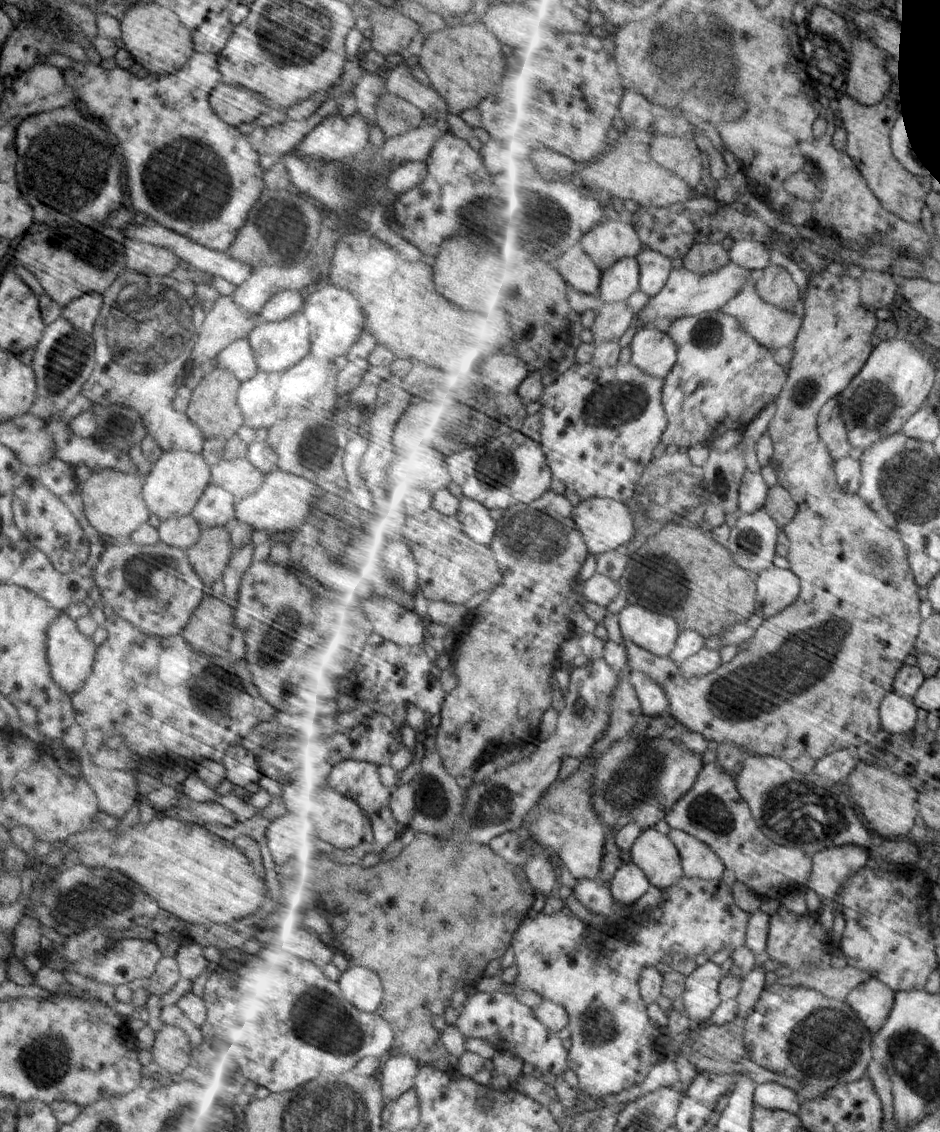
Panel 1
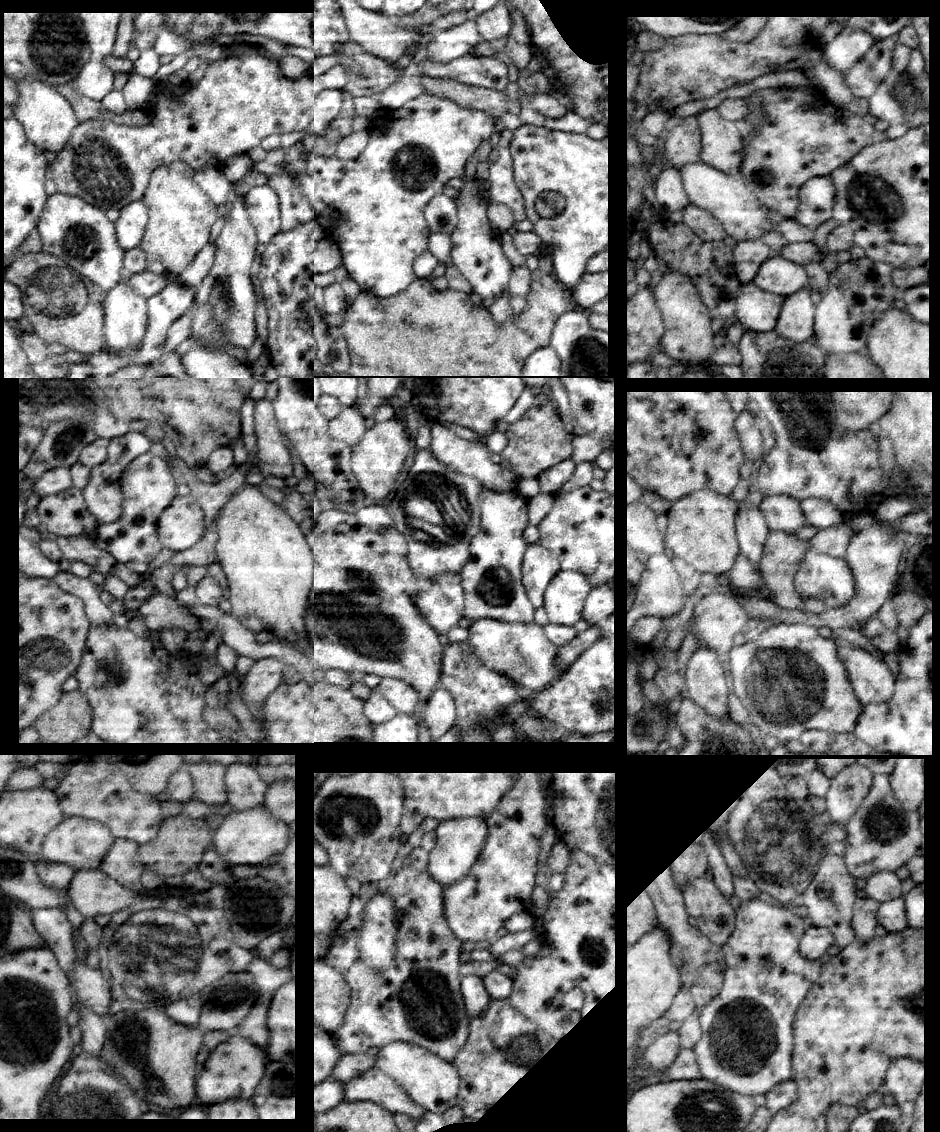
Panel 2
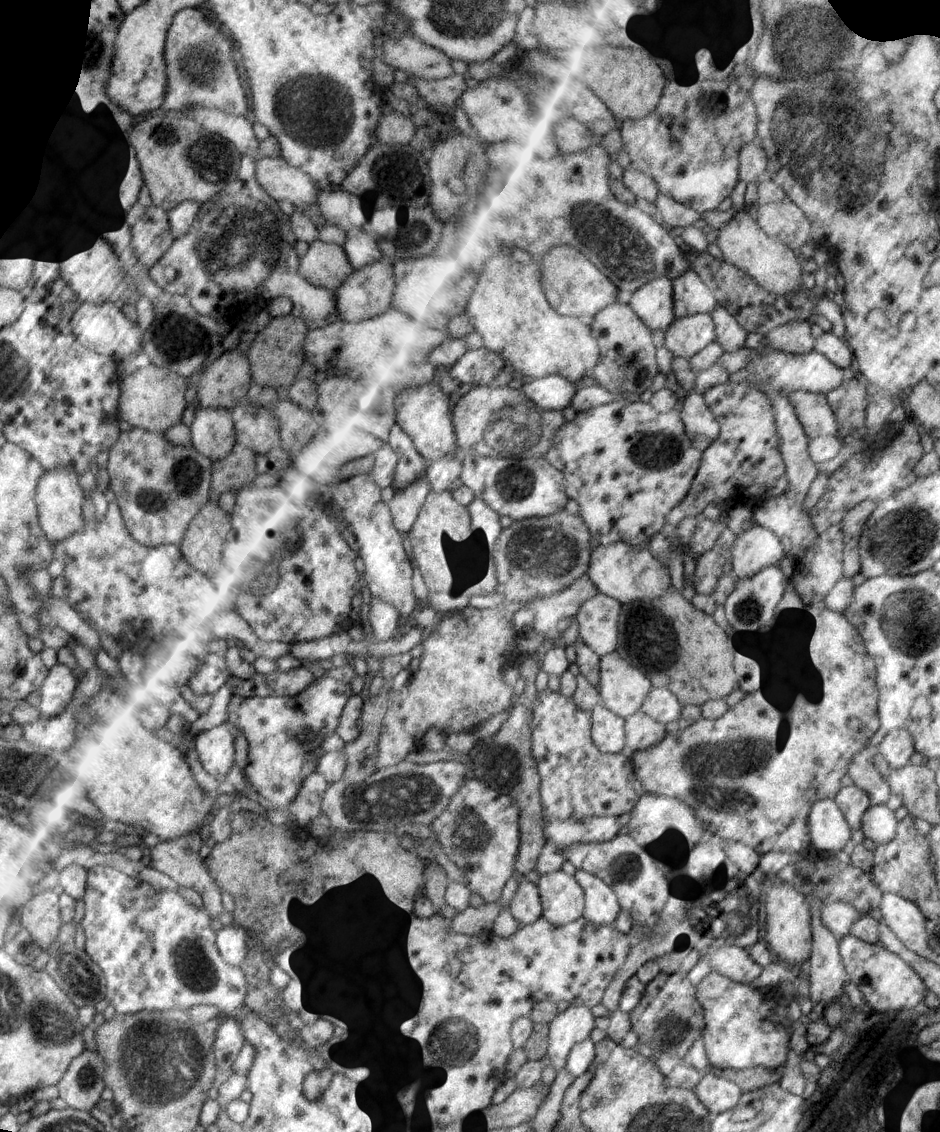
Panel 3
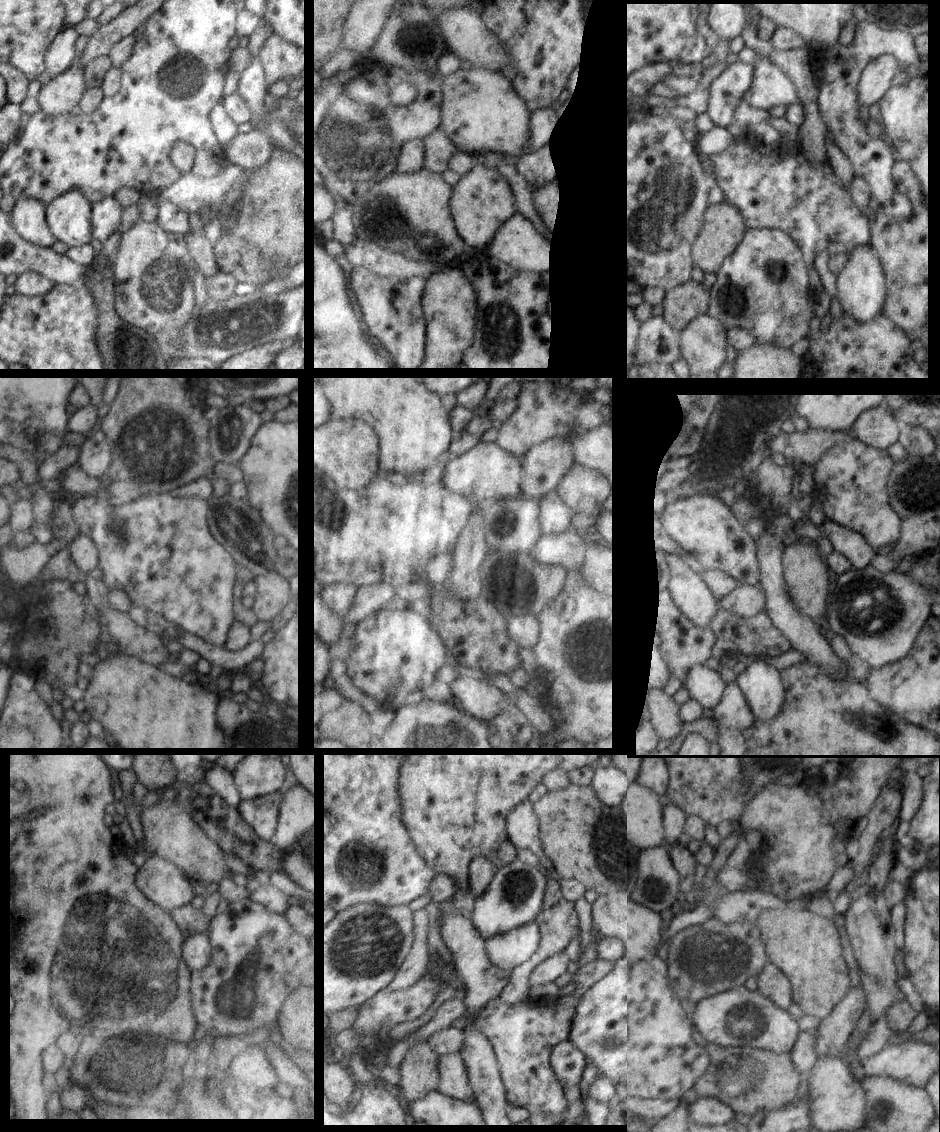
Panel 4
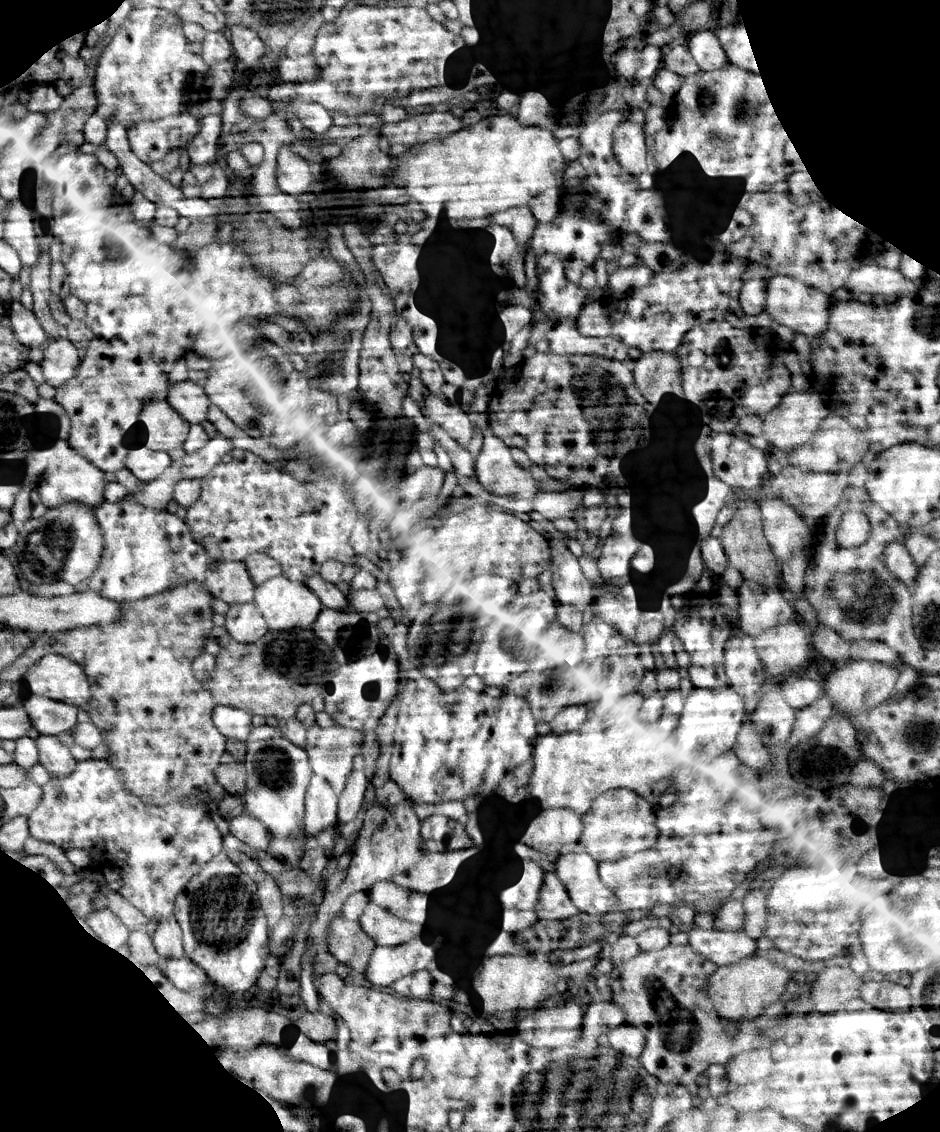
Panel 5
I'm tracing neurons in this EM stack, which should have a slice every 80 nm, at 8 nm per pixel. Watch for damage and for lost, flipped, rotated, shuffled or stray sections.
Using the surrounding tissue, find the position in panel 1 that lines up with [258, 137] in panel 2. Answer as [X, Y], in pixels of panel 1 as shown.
[459, 675]

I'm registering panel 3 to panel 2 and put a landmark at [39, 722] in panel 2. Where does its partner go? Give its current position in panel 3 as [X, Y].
[227, 527]

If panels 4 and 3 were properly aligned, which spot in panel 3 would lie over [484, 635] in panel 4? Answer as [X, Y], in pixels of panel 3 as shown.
[425, 120]

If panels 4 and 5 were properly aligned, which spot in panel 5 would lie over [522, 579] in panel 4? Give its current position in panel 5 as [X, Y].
[819, 750]

